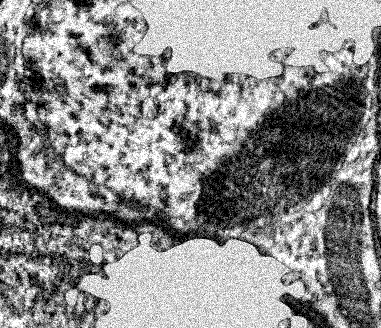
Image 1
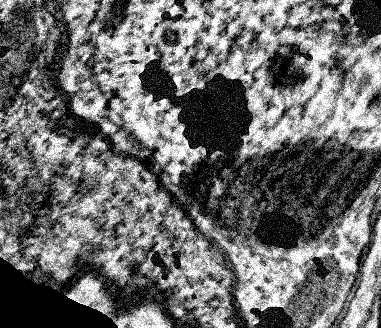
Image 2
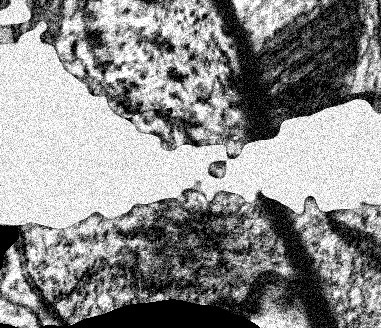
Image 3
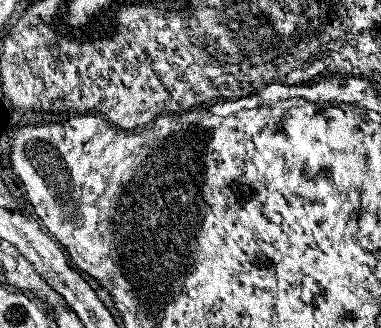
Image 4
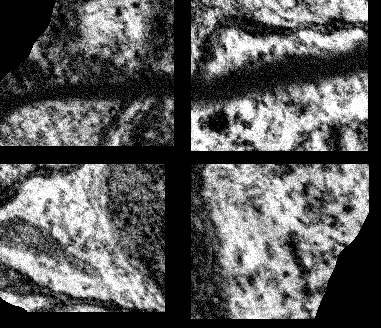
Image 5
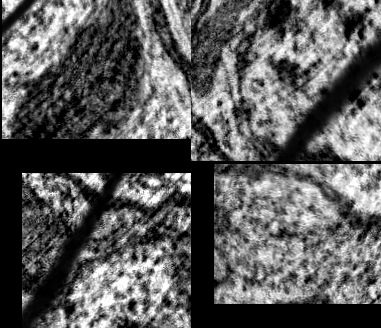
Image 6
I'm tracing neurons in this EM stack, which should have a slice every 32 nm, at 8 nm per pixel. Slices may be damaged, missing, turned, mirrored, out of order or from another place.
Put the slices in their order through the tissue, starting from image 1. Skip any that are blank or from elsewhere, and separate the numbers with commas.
1, 2, 3, 4, 5, 6

